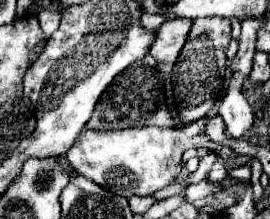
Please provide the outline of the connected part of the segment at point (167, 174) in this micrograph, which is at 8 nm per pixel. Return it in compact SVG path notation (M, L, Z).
M206 118L184 126L184 128L128 128L118 132L84 132L80 134L78 142L66 152L74 170L100 184L112 194L118 196L150 196L156 190L172 184L182 172L182 154L188 148L207 147L220 156L227 163L232 163L238 154L227 146L222 146L208 140L200 130L206 124Z

